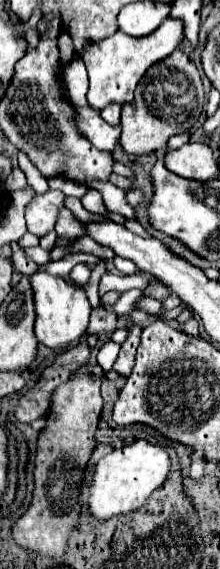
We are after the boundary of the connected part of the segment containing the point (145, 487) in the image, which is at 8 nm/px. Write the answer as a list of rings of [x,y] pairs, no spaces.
[[[134,440],[118,450],[112,450],[108,456],[100,458],[94,466],[90,494],[88,494],[88,510],[92,518],[110,520],[112,516],[140,510],[146,498],[162,486],[170,470],[170,458],[166,448],[148,444],[146,440]]]

